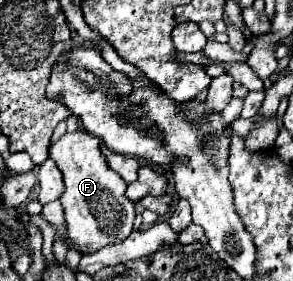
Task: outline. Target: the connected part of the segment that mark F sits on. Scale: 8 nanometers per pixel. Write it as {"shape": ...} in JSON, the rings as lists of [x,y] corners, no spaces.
{"shape":[[[85,130],[67,132],[49,148],[49,158],[53,158],[57,168],[63,172],[65,192],[59,200],[65,212],[69,244],[81,254],[93,254],[111,242],[125,240],[133,230],[135,204],[125,198],[127,184],[107,166],[107,160],[99,148],[99,140],[89,136]]]}

